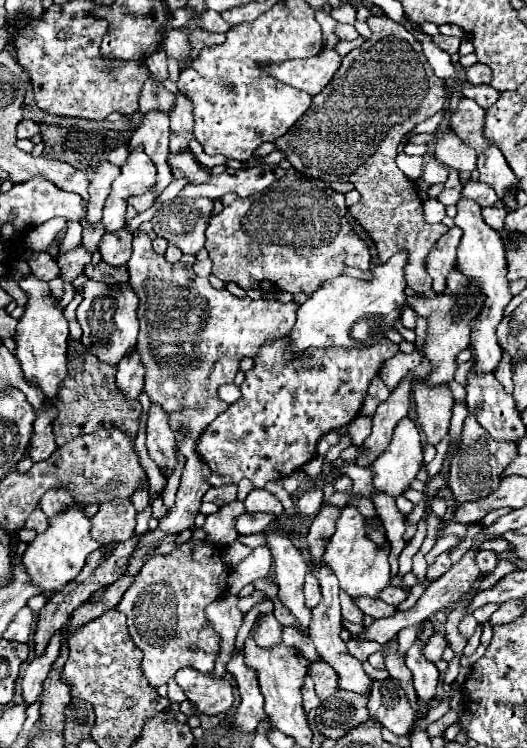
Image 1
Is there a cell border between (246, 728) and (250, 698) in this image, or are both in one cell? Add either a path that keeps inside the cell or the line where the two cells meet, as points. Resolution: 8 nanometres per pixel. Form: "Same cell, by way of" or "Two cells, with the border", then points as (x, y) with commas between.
Same cell, by way of (247, 710)

